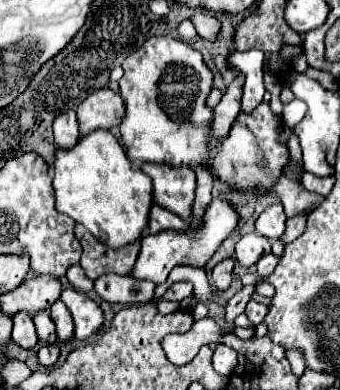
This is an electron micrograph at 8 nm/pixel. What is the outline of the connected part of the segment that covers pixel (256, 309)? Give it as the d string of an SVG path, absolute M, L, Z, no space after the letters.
M248 301L248 305L246 305L246 315L248 315L248 319L250 319L254 325L258 325L258 323L264 319L266 311L268 311L268 307L266 307L264 303Z

